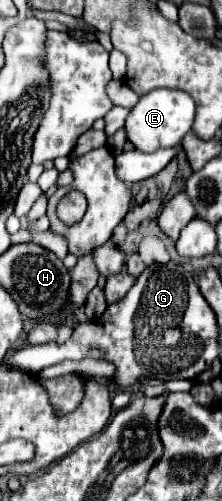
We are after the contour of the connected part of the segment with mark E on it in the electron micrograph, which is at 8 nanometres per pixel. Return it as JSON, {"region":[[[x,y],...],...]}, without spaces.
{"region":[[[156,88],[142,96],[138,104],[130,110],[126,118],[128,140],[142,152],[154,152],[158,148],[172,148],[182,142],[182,138],[192,130],[196,116],[196,102],[184,90],[172,88]]]}

